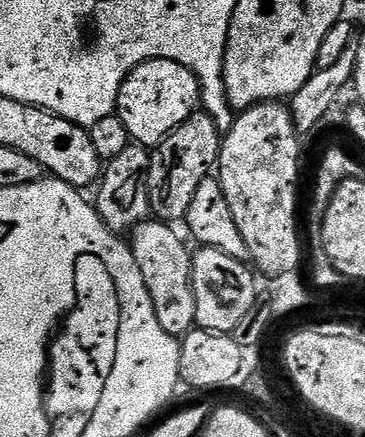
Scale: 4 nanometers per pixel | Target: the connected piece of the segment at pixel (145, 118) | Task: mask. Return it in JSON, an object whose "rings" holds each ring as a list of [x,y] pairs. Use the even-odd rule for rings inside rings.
{"rings":[[[147,60],[140,62],[123,80],[117,97],[117,118],[123,120],[130,139],[136,145],[155,148],[183,120],[198,113],[201,100],[199,80],[189,69],[175,60]]]}

